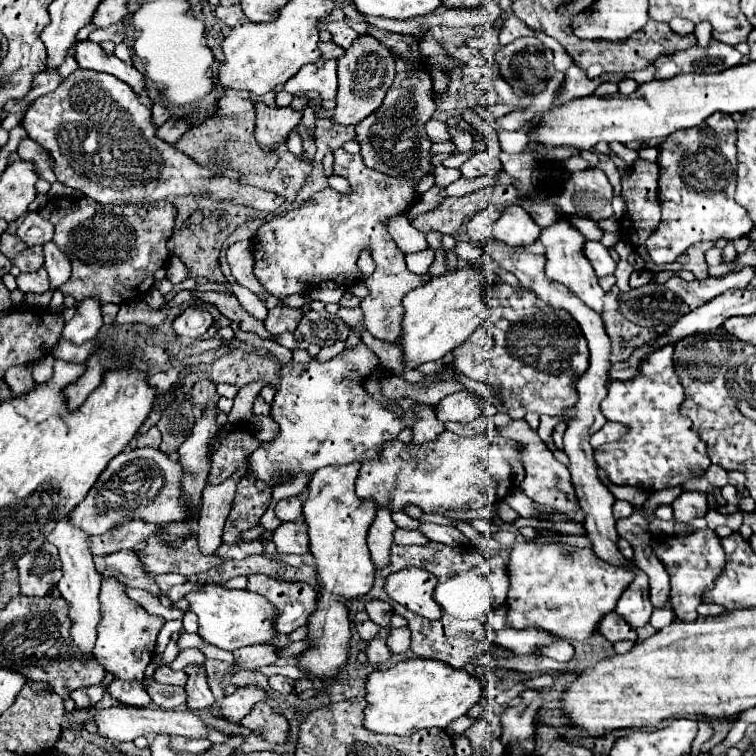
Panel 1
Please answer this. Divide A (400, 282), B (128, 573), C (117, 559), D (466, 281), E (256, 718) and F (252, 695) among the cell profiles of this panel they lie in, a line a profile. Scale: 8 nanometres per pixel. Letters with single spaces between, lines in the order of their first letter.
A
B C
D
E
F

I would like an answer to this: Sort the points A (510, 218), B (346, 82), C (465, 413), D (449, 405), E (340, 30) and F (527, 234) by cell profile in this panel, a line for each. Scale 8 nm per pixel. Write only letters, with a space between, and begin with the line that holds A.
A F
B
C D
E

